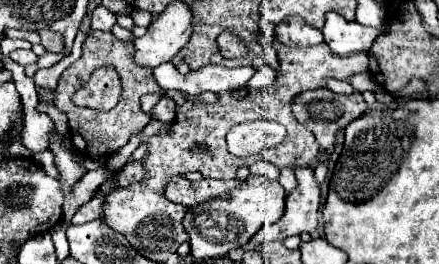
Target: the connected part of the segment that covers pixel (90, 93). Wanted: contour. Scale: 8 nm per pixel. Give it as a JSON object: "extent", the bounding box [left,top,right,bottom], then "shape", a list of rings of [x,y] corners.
{"extent":[73,68,119,110],"shape":[[[97,68],[91,80],[79,88],[73,96],[77,106],[87,106],[95,110],[111,110],[119,102],[119,76],[113,68]]]}

